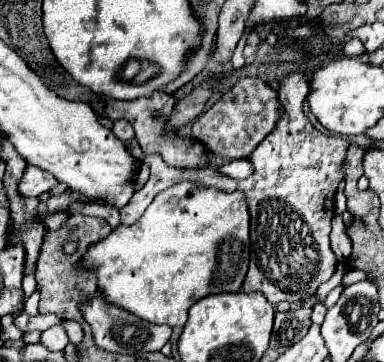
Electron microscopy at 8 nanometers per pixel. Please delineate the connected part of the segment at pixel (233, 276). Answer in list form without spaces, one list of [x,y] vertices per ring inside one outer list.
[[[178,182],[162,190],[132,226],[120,224],[106,240],[88,248],[82,266],[94,268],[98,286],[110,304],[116,304],[152,324],[184,326],[190,306],[216,292],[238,292],[248,272],[250,214],[242,192],[222,192],[194,182]]]

